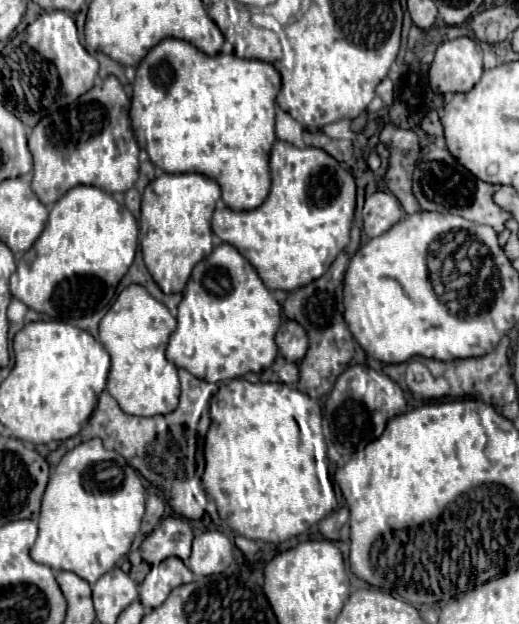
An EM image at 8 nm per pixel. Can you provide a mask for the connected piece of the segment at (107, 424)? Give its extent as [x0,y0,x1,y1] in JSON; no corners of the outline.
[46,390,156,482]

